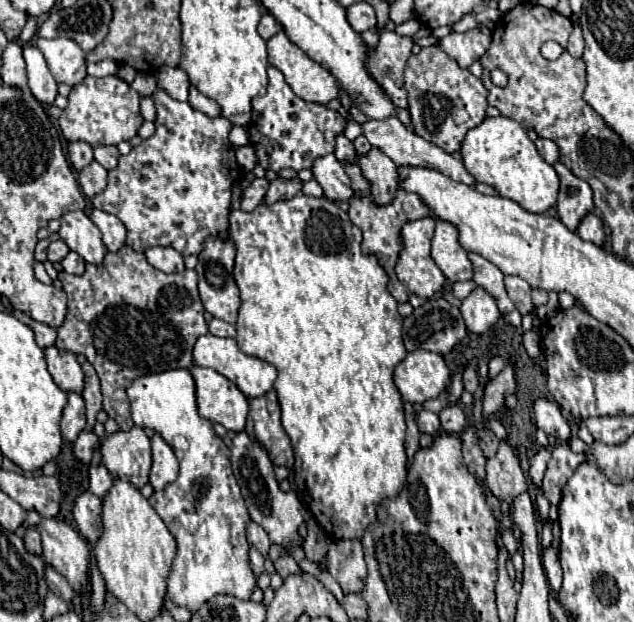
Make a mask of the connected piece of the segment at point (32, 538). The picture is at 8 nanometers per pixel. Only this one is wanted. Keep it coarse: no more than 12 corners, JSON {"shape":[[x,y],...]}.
{"shape":[[35,525],[27,529],[25,545],[41,555],[41,535]]}

